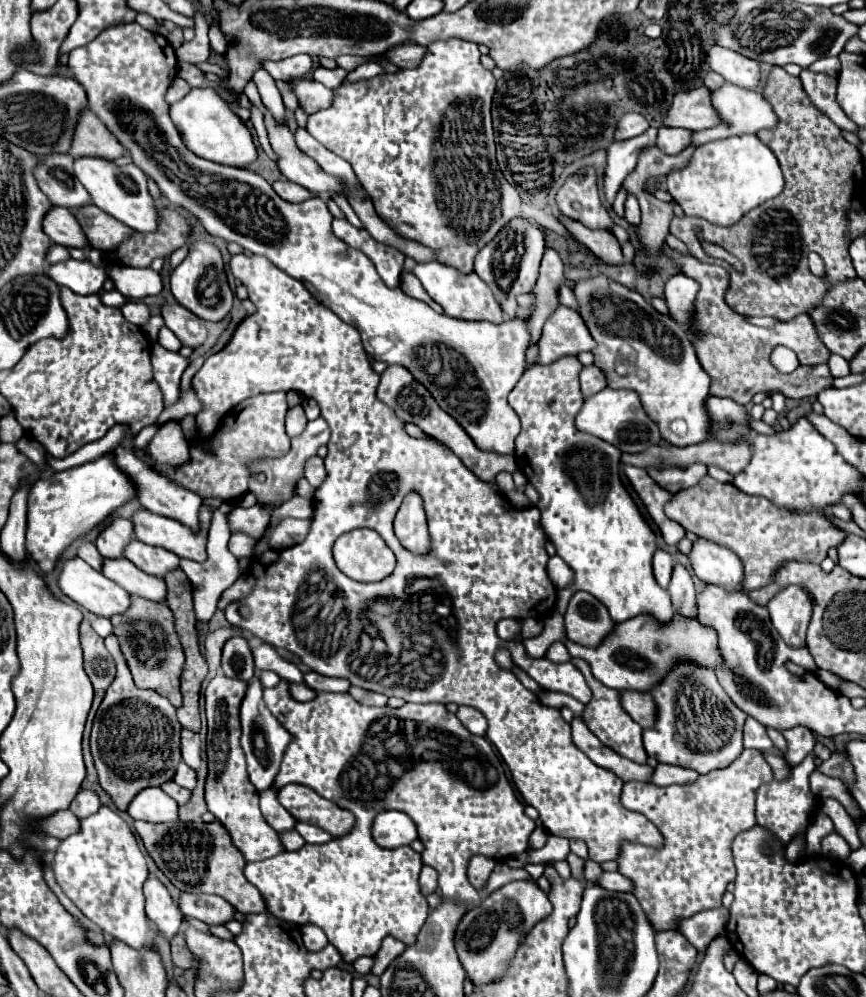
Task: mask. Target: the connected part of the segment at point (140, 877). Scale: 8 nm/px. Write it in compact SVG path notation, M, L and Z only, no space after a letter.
M101 805L97 813L81 819L79 833L63 839L57 847L53 873L63 893L75 903L75 907L83 913L87 921L133 949L151 949L157 953L153 941L155 933L149 929L145 913L145 857L133 831L113 809Z

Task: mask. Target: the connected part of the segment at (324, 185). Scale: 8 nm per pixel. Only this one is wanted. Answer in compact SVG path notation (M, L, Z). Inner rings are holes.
M265 109L265 127L271 149L279 157L277 167L287 179L303 185L319 197L329 197L331 191L343 191L341 183L335 177L327 175L311 157L299 153L299 147L295 145L295 137L289 127L277 121L269 109Z

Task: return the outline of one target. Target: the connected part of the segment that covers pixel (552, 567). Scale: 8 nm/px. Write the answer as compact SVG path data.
M553 555L549 559L547 569L549 569L549 577L551 577L551 581L553 581L553 585L557 589L565 589L565 587L569 587L573 583L575 573L571 571L569 565L565 565L565 561L559 555Z

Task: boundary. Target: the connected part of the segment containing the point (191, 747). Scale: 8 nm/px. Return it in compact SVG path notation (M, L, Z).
M183 729L183 733L181 733L181 755L183 755L183 761L191 769L201 767L201 739L197 733Z

